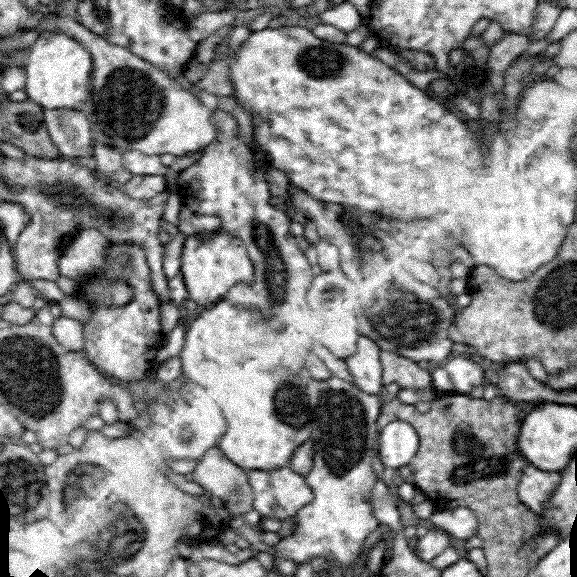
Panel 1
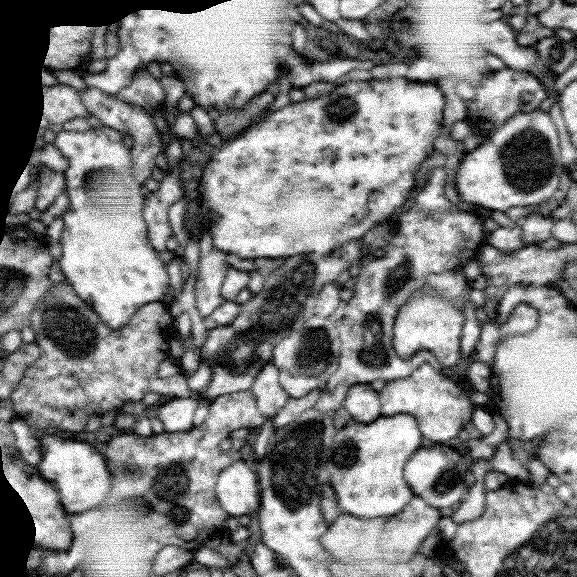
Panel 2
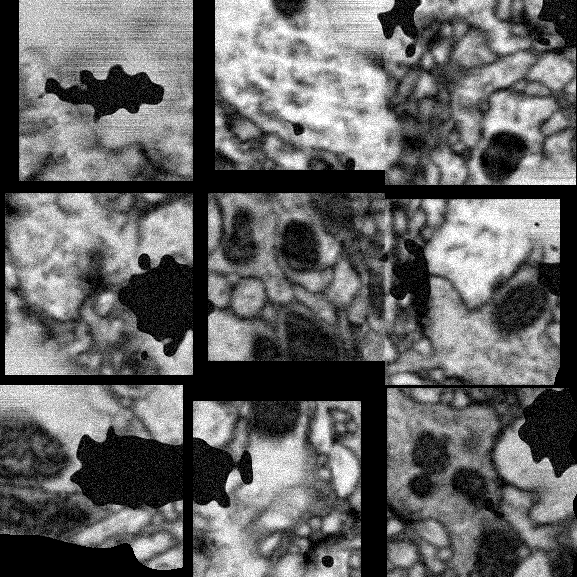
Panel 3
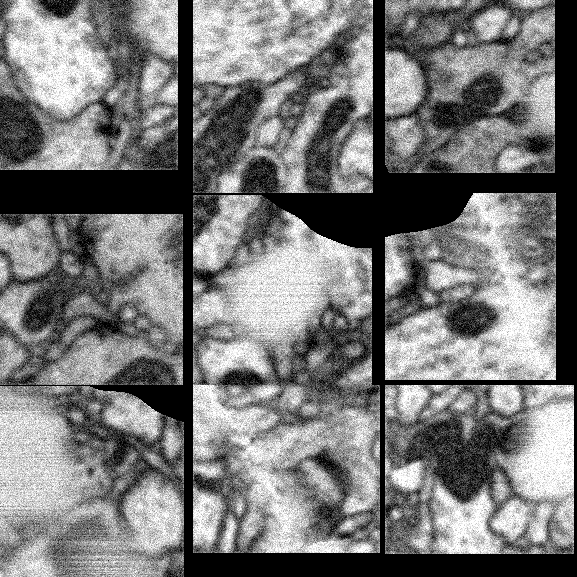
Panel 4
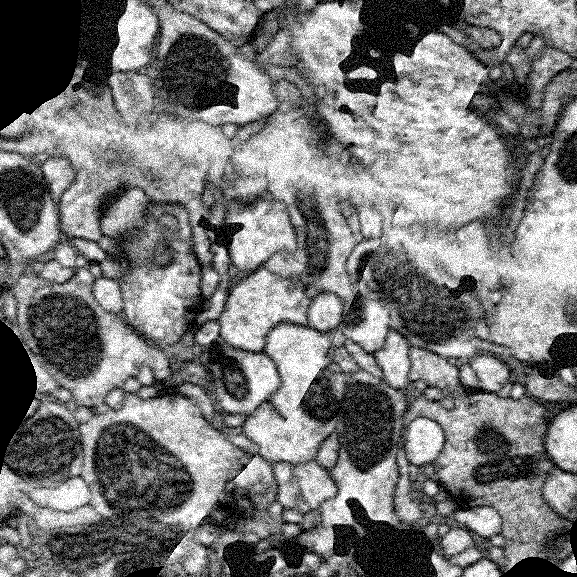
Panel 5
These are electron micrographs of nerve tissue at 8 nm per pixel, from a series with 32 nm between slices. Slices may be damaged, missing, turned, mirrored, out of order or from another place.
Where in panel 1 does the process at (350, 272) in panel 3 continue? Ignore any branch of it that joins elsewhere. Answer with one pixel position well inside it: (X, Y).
(366, 370)

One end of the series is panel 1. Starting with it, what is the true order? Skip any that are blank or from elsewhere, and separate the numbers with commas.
1, 5, 4, 2, 3

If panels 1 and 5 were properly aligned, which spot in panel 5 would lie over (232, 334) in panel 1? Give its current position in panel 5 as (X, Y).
(271, 299)

